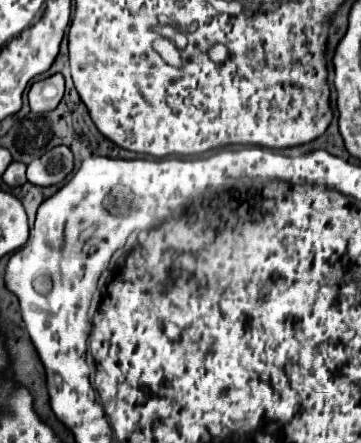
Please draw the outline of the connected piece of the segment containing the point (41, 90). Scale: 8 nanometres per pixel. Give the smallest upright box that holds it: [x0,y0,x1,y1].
[28,74,64,114]

